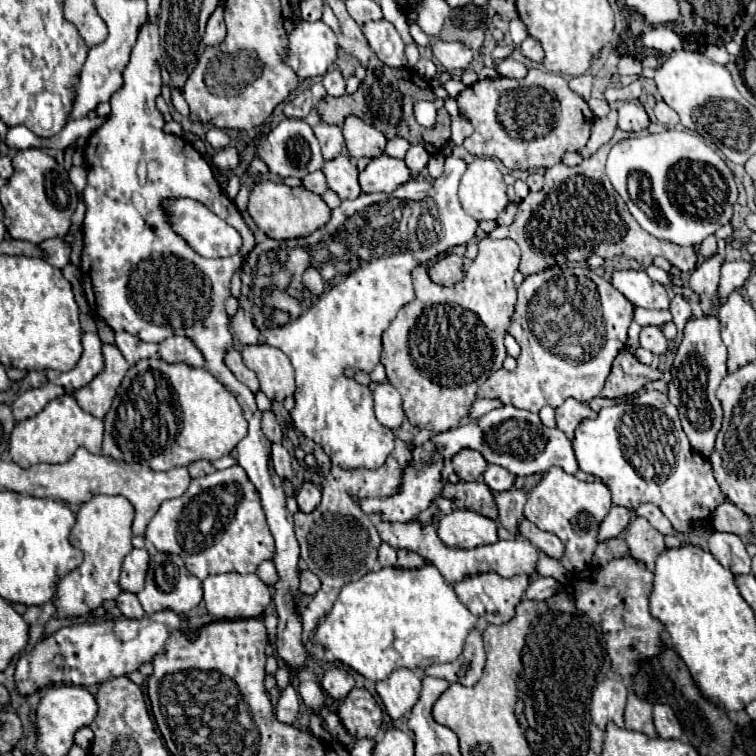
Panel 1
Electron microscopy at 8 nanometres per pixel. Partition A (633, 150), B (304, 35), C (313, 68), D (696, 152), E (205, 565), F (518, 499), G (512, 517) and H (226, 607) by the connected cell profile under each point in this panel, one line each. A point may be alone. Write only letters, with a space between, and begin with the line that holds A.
A D
B C
E
F G
H

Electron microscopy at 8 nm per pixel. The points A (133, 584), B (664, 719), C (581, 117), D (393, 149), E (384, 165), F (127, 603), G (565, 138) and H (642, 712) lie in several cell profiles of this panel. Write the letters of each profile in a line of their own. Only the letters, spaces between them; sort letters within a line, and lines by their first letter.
A
B
C G
D
E
F
H

